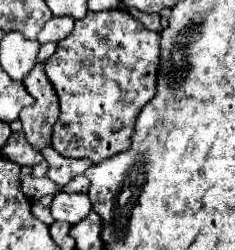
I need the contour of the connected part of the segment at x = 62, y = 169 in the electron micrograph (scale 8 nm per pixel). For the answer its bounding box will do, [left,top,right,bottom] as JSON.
[42,146,92,186]

